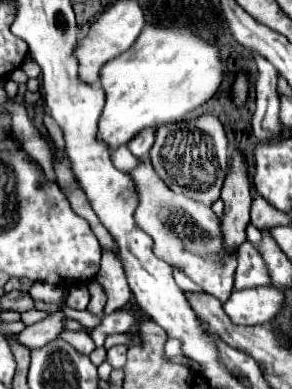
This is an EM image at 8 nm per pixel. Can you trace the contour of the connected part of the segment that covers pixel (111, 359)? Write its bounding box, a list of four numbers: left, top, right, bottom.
[108,345,128,367]

